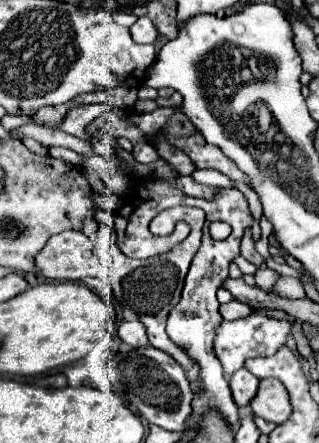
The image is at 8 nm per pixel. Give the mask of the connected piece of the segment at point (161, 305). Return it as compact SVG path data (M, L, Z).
M174 206L174 208L168 208L164 212L160 212L154 220L152 220L152 228L154 234L158 236L166 236L174 230L174 226L178 222L186 222L190 226L190 234L184 238L182 244L178 244L172 252L168 254L162 254L158 258L150 258L150 260L130 260L128 256L124 256L120 252L120 248L116 246L116 236L114 236L114 228L112 226L106 226L106 224L100 224L98 226L98 232L102 238L108 240L110 246L110 252L112 252L112 290L114 290L114 296L118 298L118 302L122 306L128 306L132 312L136 312L138 320L146 326L146 332L148 332L148 340L154 348L158 350L164 350L168 352L176 362L180 362L186 370L186 376L188 380L196 386L198 384L198 368L196 364L180 350L176 348L176 344L172 344L172 340L166 336L166 318L168 318L168 312L172 310L174 304L180 302L180 292L182 292L182 286L184 286L184 276L190 268L190 262L192 262L192 256L196 254L198 246L200 246L200 238L202 238L202 224L204 224L204 212L198 210L198 208L190 208L190 206Z

